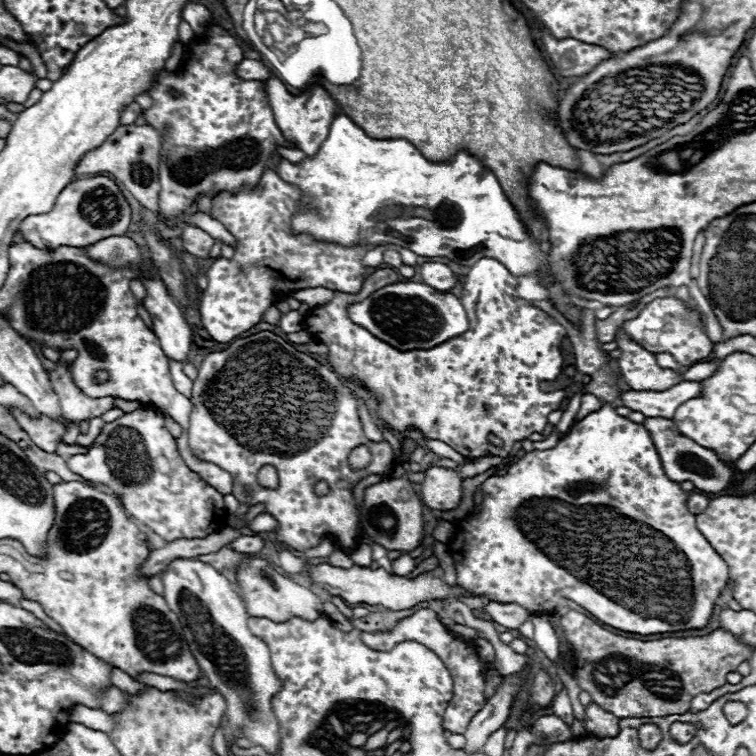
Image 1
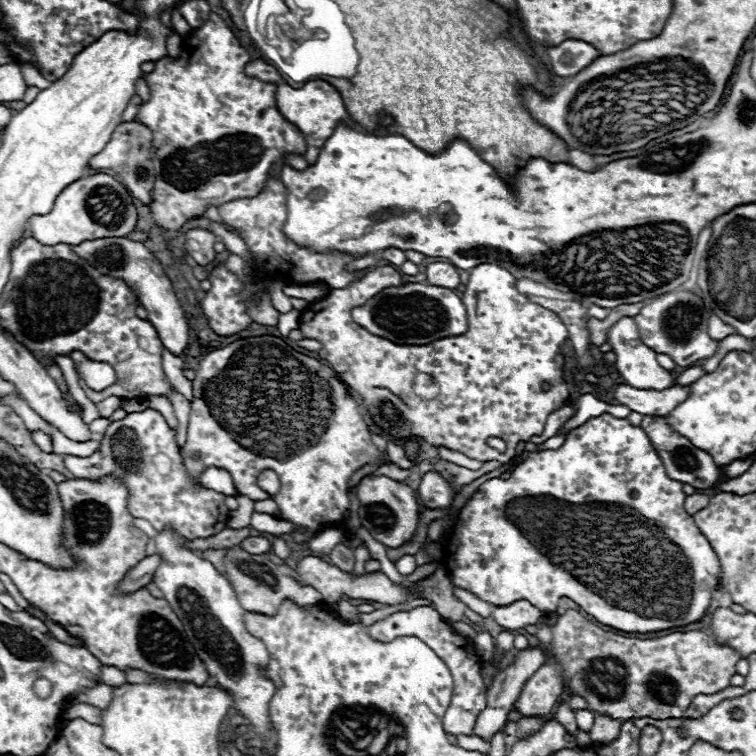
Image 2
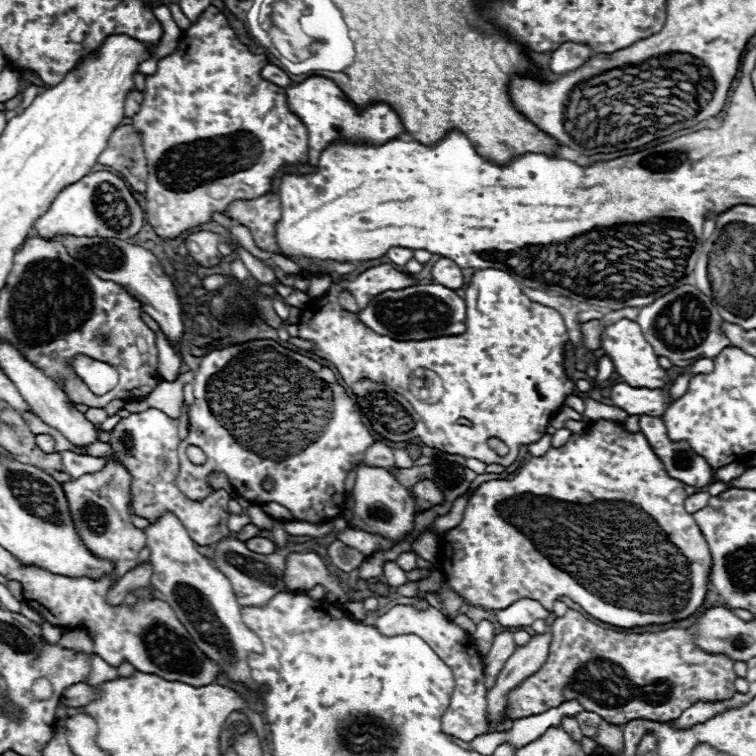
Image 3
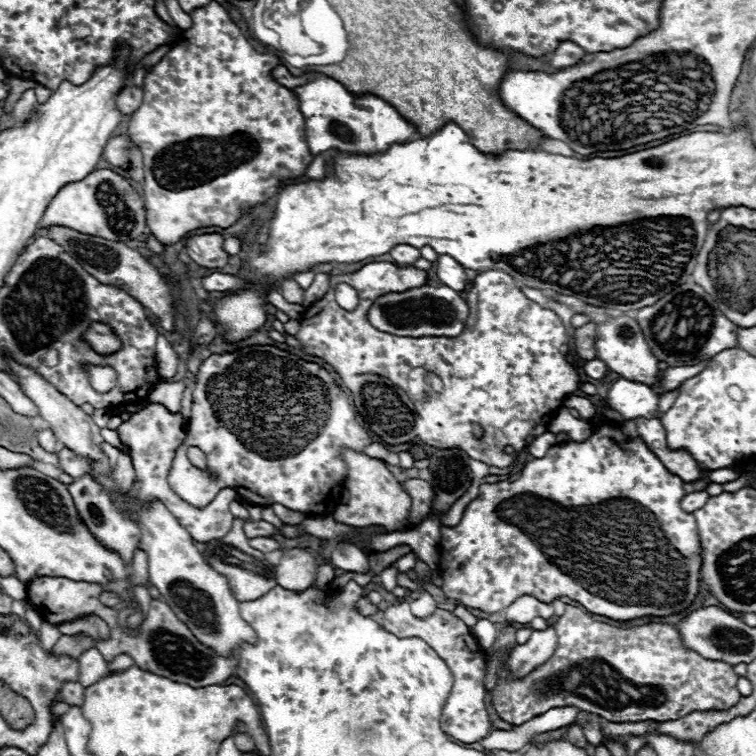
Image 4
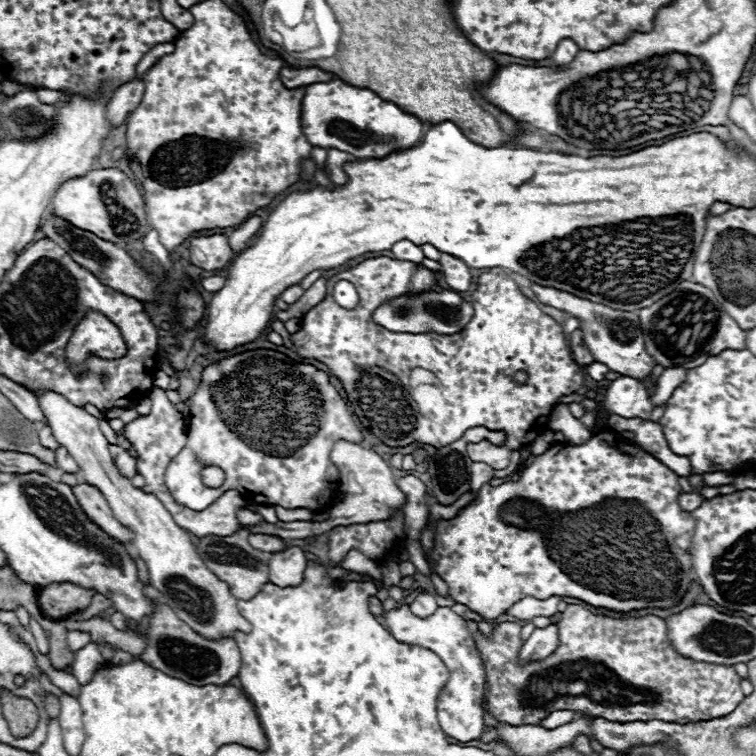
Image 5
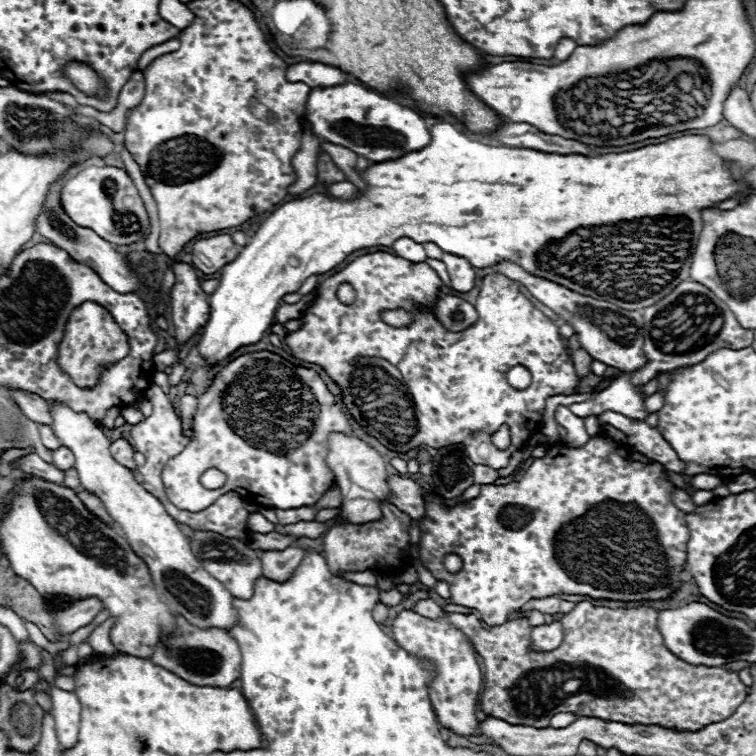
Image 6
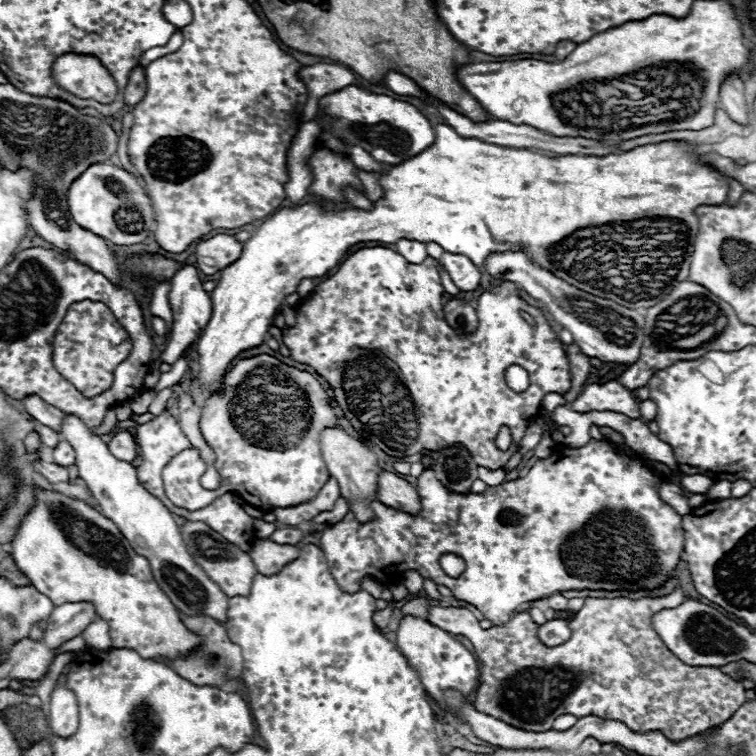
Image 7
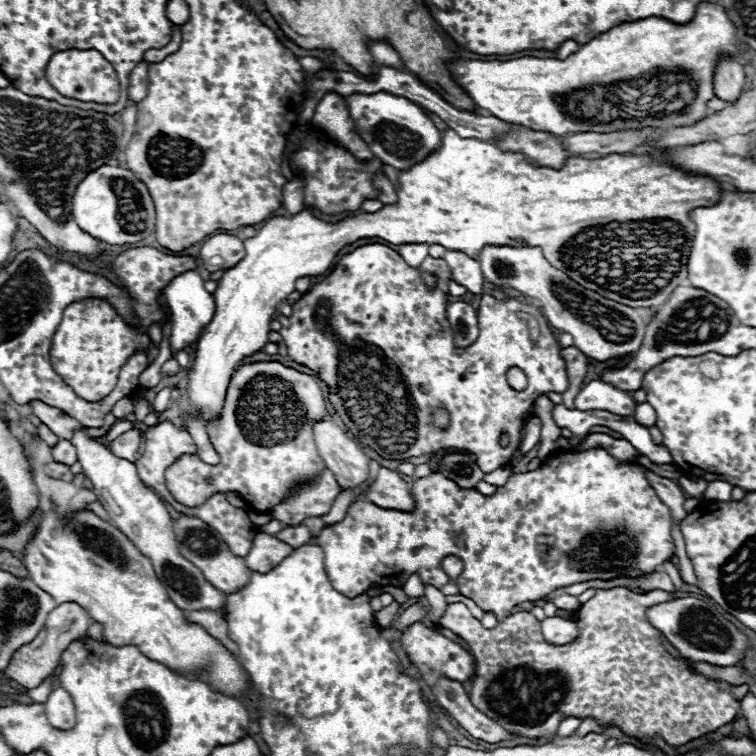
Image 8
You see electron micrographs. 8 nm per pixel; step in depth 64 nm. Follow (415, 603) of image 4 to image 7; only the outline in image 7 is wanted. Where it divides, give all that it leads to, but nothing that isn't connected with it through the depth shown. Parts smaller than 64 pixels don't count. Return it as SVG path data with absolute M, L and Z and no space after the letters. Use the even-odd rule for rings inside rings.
M681 587L666 596L644 596L640 600L632 600L630 596L588 598L568 620L569 626L572 626L572 638L558 648L550 648L538 640L536 622L528 612L518 612L502 626L494 626L490 630L482 630L474 614L464 606L430 606L428 620L452 634L462 634L472 642L474 654L480 662L480 680L472 700L478 712L530 732L550 730L554 720L562 714L574 714L578 718L594 714L602 720L620 720L634 732L660 730L672 742L680 742L724 724L746 700L746 690L740 682L734 682L718 668L684 664L666 648L652 628L652 614L660 608L682 604L684 600Z

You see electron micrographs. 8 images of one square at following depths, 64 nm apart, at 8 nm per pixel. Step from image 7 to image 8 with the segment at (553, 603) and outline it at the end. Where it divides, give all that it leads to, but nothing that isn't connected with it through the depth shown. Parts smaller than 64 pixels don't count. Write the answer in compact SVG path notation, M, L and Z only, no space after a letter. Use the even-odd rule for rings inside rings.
M562 594L562 596L556 596L556 598L551 599L558 608L562 610L578 610L580 608L580 602L576 596L570 596L570 594Z

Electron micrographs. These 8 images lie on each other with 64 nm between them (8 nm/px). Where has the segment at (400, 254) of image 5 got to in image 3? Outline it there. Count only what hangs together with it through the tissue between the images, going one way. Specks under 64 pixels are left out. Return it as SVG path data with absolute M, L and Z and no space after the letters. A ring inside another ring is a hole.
M396 246L390 250L390 260L396 264L396 266L404 266L408 260L412 260L414 256L414 250L410 248L402 248L402 246Z

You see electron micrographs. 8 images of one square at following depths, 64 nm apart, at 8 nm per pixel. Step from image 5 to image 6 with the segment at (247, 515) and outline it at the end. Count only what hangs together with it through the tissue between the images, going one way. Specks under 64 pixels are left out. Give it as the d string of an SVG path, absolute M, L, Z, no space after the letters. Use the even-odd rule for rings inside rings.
M250 514L250 518L248 518L248 528L252 530L252 532L258 532L258 534L268 534L268 532L272 532L274 530L274 524L272 522L268 522L262 514Z

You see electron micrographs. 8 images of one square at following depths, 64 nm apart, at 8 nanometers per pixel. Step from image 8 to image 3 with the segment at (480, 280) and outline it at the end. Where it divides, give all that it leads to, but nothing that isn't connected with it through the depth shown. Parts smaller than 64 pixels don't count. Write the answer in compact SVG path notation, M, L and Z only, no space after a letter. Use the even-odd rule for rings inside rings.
M440 258L432 266L432 280L436 284L442 284L442 286L452 288L452 290L458 290L458 288L464 286L462 268L458 264L454 264L450 258Z

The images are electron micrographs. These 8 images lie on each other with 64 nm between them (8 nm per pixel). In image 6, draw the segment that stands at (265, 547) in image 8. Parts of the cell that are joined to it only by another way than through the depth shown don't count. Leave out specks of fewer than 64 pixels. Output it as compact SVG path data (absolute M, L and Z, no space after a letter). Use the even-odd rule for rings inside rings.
M288 546L284 550L262 550L260 554L262 574L270 580L284 582L300 564L302 556L304 556L304 550L296 546Z

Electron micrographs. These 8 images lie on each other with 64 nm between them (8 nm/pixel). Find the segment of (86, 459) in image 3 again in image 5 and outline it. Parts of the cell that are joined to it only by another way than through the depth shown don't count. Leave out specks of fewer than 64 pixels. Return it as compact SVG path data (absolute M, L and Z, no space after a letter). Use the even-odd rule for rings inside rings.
M60 446L60 448L56 448L56 466L60 468L60 470L64 470L64 472L72 472L72 474L78 474L78 464L76 464L76 460L70 456L70 452L64 448L64 446Z

